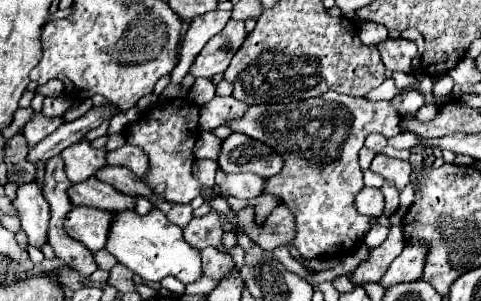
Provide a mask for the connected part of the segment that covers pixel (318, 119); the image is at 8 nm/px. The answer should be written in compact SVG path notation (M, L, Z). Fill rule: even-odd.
M325 92L317 98L309 98L295 104L255 104L245 110L243 116L225 122L225 126L233 132L245 134L249 138L261 140L269 146L279 146L277 152L285 160L285 168L273 178L265 180L265 192L279 198L283 206L287 206L295 216L295 238L293 246L299 250L303 258L341 258L345 256L355 244L359 244L365 234L377 226L375 218L363 216L355 210L353 198L363 188L363 172L359 168L359 150L369 134L379 132L387 138L393 138L401 132L399 128L401 118L393 110L387 100L369 102L365 98L353 98L337 92Z

